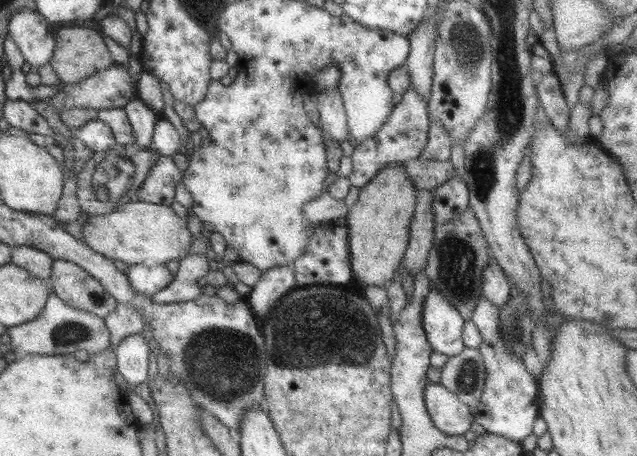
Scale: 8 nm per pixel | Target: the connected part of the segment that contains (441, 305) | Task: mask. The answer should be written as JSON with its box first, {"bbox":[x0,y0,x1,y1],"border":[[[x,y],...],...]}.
{"bbox":[421,285,464,357],"border":[[[429,285],[429,291],[423,299],[421,326],[432,351],[453,357],[463,351],[462,329],[464,319],[459,311],[443,299],[443,295]]]}

